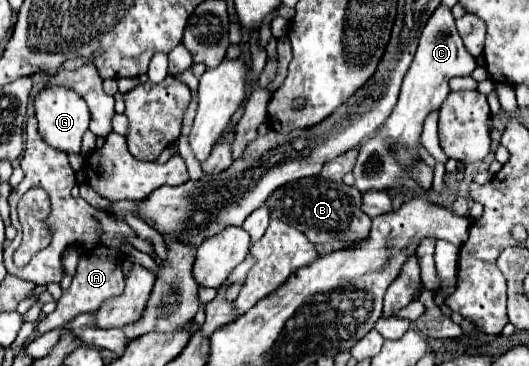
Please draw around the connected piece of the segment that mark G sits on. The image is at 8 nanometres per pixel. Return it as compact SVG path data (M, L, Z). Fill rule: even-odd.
M62 85L44 87L34 99L34 109L38 119L38 133L48 145L58 147L66 153L80 153L80 143L82 143L82 135L88 129L90 113L86 101L74 89L66 89Z

